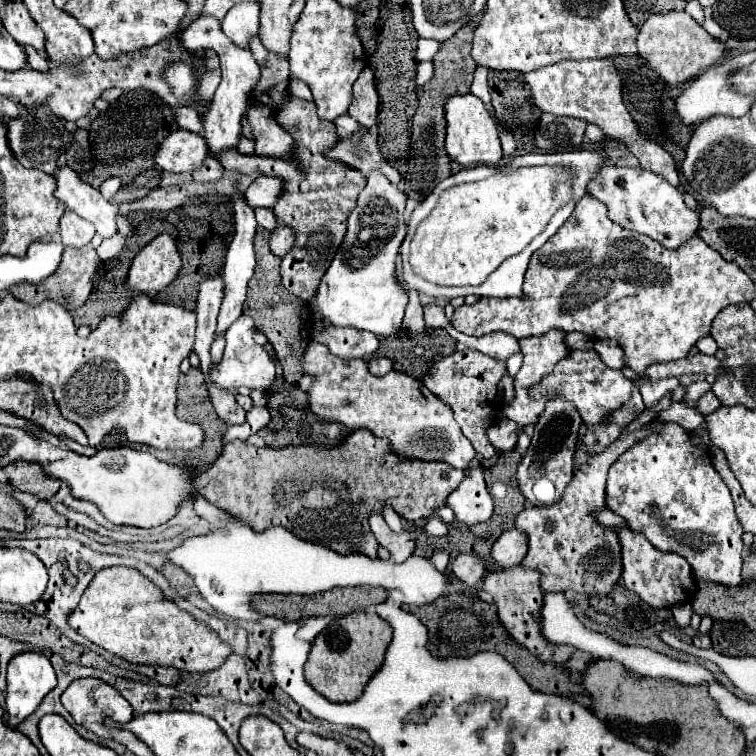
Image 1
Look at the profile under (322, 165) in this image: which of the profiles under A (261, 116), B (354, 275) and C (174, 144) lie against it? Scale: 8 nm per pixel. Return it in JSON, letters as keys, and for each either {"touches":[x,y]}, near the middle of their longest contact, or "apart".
{"A":{"touches":[281,157]},"B":{"touches":[341,239]},"C":{"touches":[201,165]}}

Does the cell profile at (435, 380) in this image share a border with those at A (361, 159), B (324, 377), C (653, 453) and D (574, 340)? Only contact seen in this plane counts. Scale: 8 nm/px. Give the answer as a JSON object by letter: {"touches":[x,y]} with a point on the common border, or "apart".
{"A":"apart","B":{"touches":[453,417]},"C":"apart","D":"apart"}

